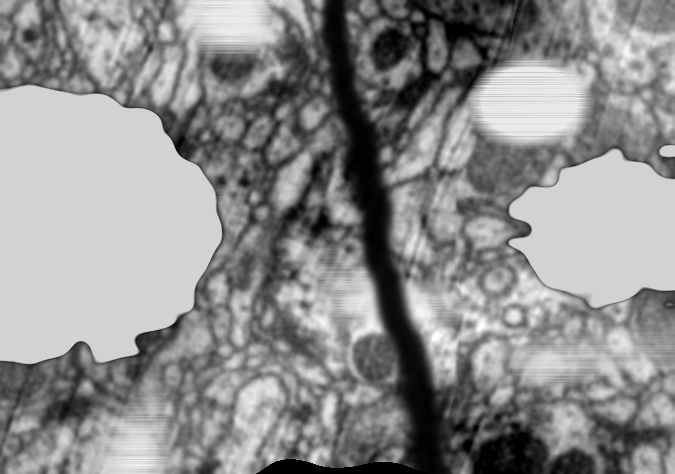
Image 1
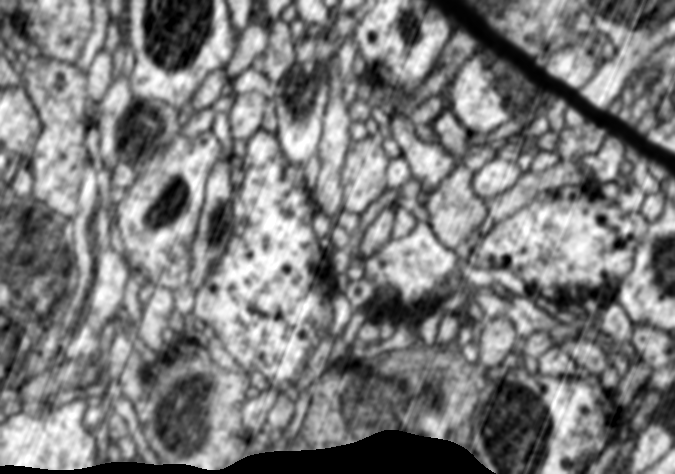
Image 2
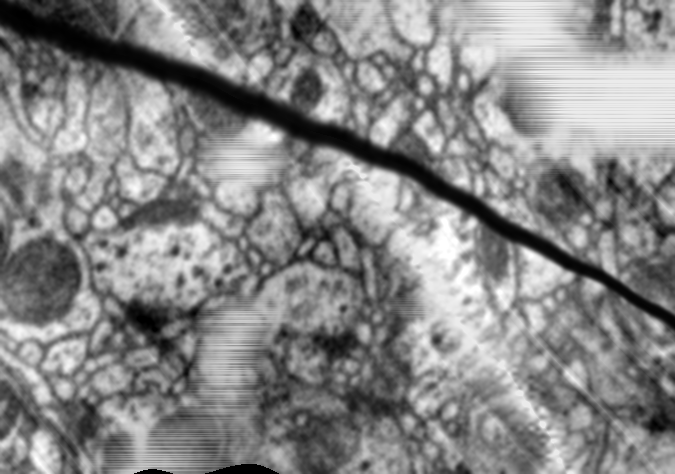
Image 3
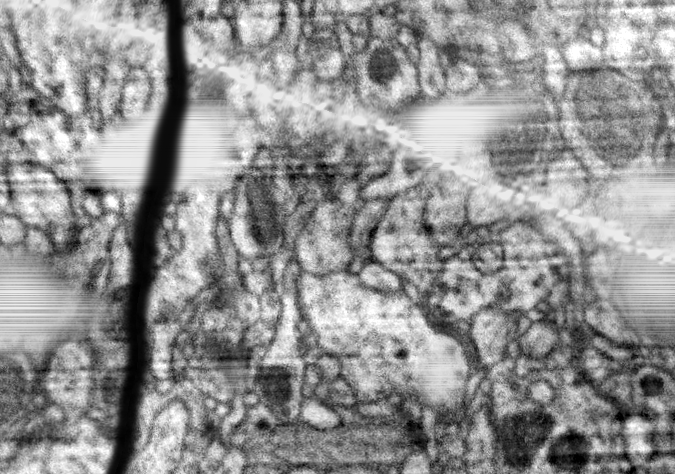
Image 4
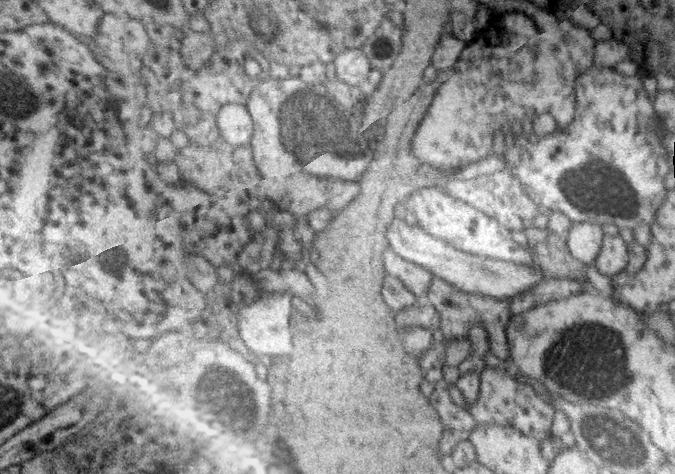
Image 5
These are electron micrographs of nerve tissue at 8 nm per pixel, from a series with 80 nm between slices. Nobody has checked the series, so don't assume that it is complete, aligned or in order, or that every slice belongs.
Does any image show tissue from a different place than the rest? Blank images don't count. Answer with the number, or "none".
5

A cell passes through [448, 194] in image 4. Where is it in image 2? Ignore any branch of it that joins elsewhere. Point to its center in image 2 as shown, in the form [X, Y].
[454, 213]

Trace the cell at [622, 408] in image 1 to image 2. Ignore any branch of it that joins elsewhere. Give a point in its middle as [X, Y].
[585, 353]

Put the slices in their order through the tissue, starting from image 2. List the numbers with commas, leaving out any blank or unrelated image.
2, 3, 1, 4

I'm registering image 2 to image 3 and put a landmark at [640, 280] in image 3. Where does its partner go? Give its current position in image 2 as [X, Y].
[50, 224]

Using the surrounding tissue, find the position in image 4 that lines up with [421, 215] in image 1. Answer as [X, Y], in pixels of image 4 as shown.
[421, 224]

